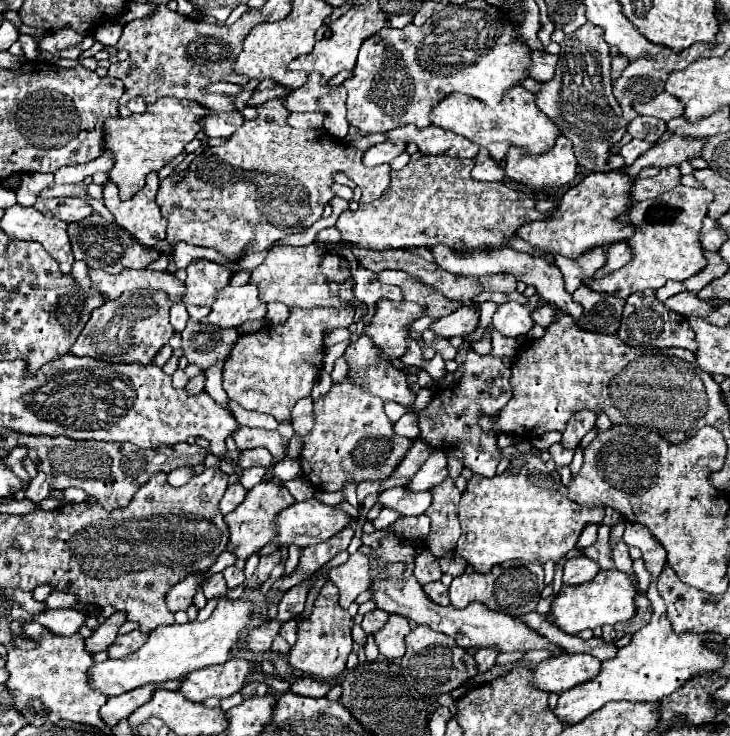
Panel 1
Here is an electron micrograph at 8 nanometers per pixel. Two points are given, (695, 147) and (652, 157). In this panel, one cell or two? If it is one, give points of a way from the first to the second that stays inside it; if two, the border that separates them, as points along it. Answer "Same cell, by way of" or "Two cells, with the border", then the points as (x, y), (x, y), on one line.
Same cell, by way of (673, 159)

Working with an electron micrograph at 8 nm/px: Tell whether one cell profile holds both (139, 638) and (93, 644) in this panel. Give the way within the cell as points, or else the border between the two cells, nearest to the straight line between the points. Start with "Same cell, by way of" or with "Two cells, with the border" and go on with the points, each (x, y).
Two cells, with the border (106, 651), (109, 648), (109, 645), (112, 644), (112, 642), (114, 642), (114, 640), (119, 635)

